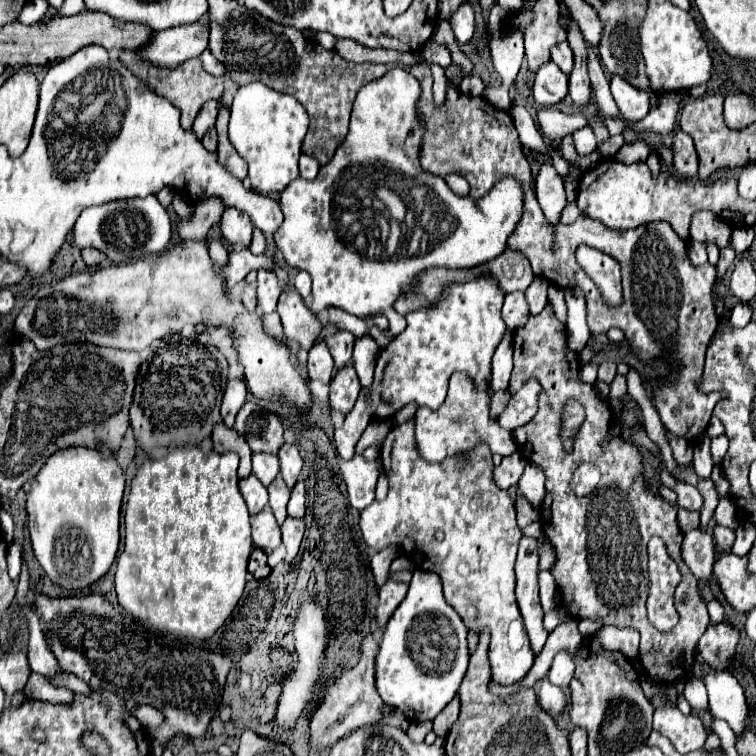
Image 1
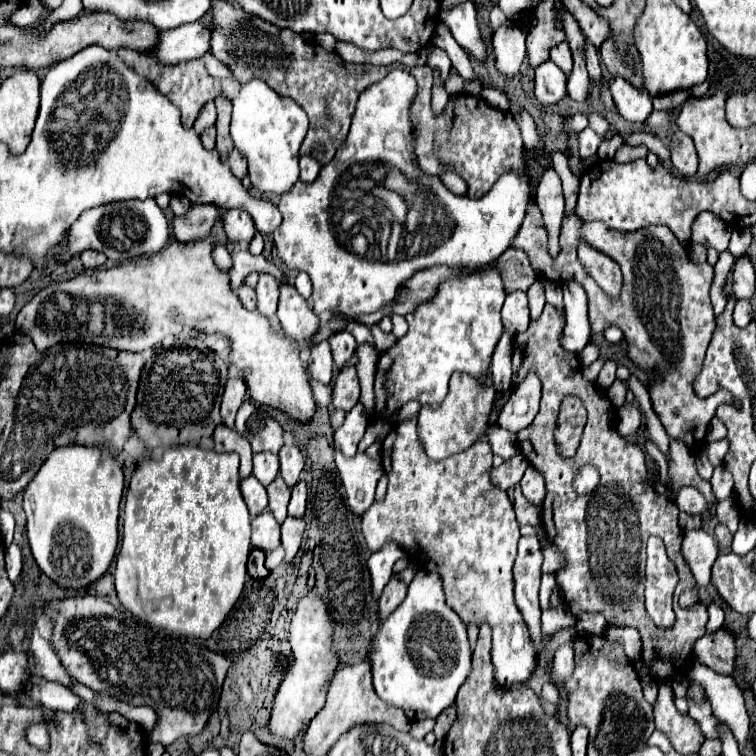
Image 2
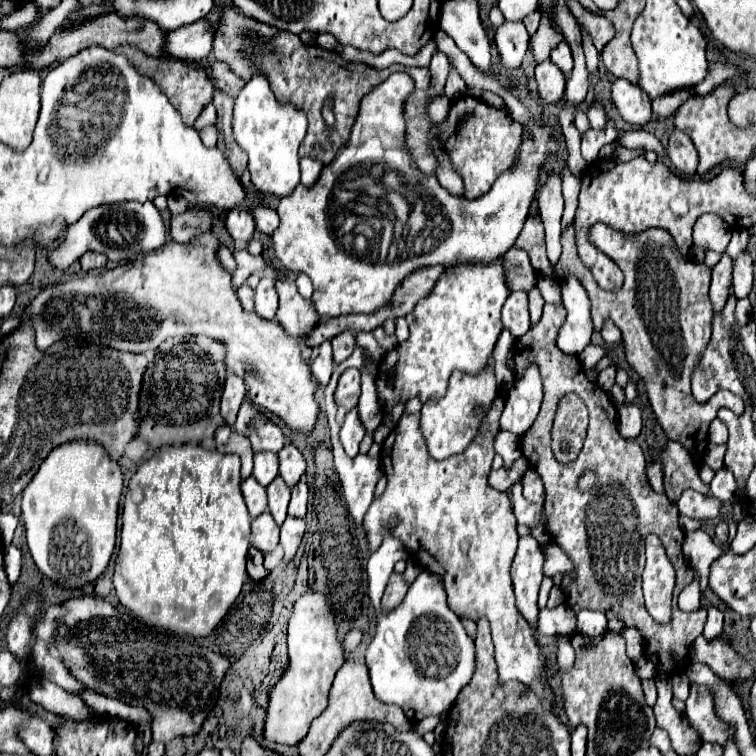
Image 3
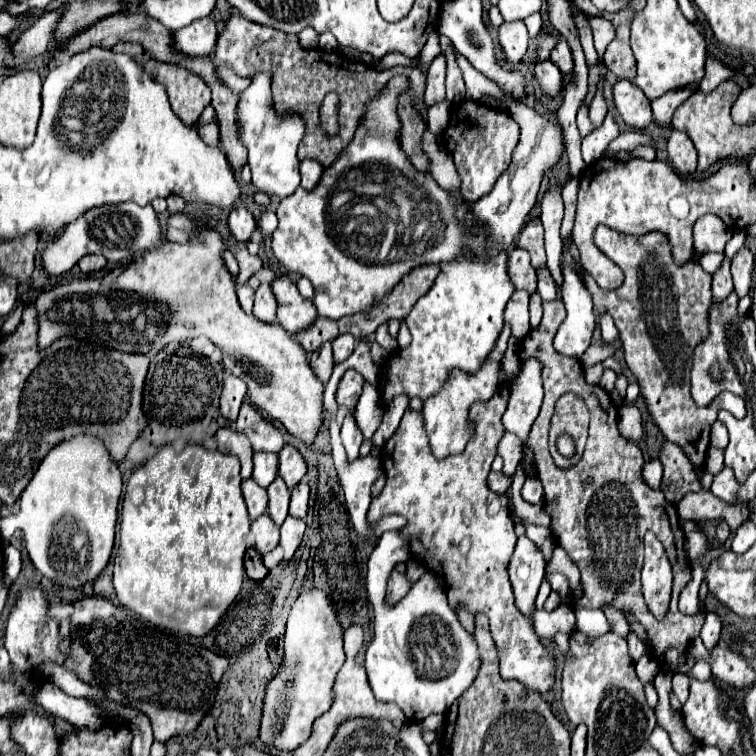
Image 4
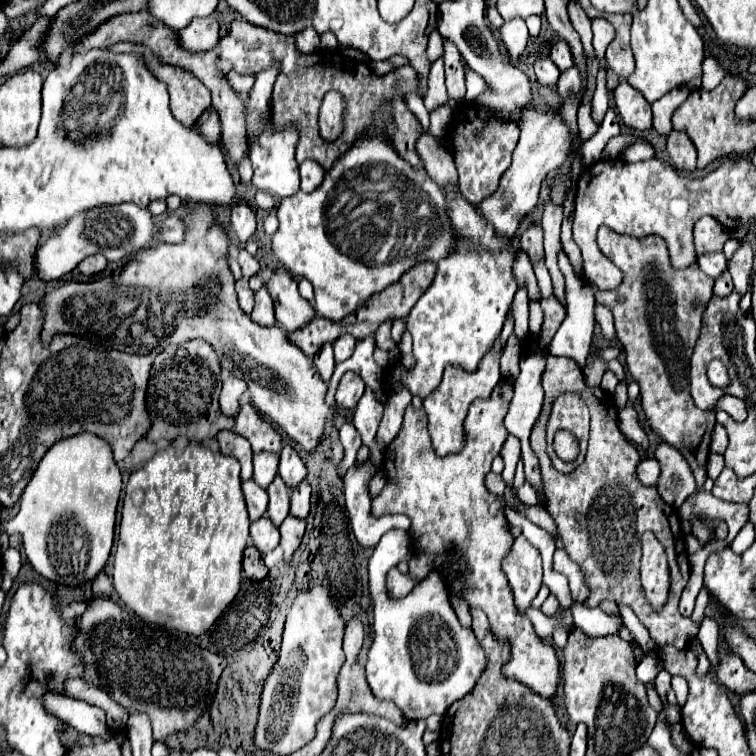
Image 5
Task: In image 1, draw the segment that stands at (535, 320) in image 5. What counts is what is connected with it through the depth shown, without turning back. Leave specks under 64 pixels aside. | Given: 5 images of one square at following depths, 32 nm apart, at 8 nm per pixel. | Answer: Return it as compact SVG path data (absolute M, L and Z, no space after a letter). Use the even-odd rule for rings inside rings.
M534 276L532 284L526 290L526 300L530 306L530 314L540 314L546 306L546 298L548 298L548 286L542 284L542 276Z

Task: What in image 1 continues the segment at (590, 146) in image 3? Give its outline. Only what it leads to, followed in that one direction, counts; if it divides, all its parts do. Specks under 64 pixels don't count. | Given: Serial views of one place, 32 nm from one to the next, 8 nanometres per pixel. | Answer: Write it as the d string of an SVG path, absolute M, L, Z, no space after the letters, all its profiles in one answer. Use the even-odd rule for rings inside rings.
M589 125L574 132L574 146L580 154L588 154L596 148L596 136Z

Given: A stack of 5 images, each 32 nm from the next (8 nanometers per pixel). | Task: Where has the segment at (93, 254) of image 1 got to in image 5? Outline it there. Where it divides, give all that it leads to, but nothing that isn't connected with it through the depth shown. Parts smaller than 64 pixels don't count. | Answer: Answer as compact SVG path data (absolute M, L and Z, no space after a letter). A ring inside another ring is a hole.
M102 254L88 256L88 258L84 258L84 260L78 264L78 270L80 270L84 276L100 274L104 268L106 268L106 258L104 258Z

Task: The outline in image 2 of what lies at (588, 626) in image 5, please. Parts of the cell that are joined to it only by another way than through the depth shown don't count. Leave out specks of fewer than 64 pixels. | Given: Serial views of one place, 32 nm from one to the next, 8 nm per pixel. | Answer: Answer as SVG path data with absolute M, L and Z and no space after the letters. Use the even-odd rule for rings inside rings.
M582 614L578 616L576 630L580 636L598 636L606 628L604 616L602 614Z

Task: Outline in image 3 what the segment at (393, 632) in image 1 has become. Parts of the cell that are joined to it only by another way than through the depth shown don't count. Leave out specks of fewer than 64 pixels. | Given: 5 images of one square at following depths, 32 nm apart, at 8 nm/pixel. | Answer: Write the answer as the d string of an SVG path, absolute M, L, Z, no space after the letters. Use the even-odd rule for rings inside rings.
M386 536L384 544L368 560L368 566L366 566L366 570L368 570L368 594L370 594L374 608L376 608L378 628L376 628L376 636L366 652L366 664L370 670L370 680L372 680L372 688L374 688L376 698L380 698L386 704L400 706L410 722L420 722L426 716L440 716L442 712L446 712L454 704L454 700L456 700L458 692L464 688L464 684L470 682L472 672L474 672L474 644L468 638L458 614L454 614L446 606L444 584L442 584L440 576L436 576L432 572L424 570L418 574L418 578L410 584L410 590L398 608L394 608L388 614L384 614L380 610L380 598L382 598L382 592L388 584L390 574L392 574L394 562L406 560L406 558L408 558L406 548L396 538Z

